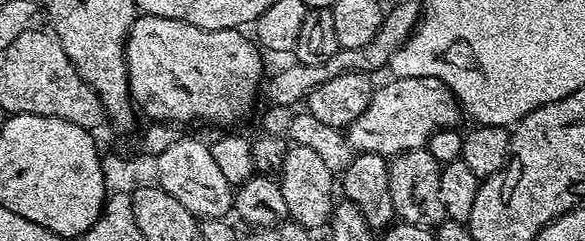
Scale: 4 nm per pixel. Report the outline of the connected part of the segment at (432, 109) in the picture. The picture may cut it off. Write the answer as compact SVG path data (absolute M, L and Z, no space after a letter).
M398 77L388 79L388 82L381 89L379 86L373 92L370 107L366 107L366 111L362 111L362 115L358 115L358 119L354 119L354 123L348 125L346 136L357 154L377 153L382 157L392 159L396 154L408 152L411 149L425 148L432 134L440 132L441 129L455 130L460 117L462 118L460 102L450 91L450 87L446 83L442 83L442 79L434 79L433 77Z

